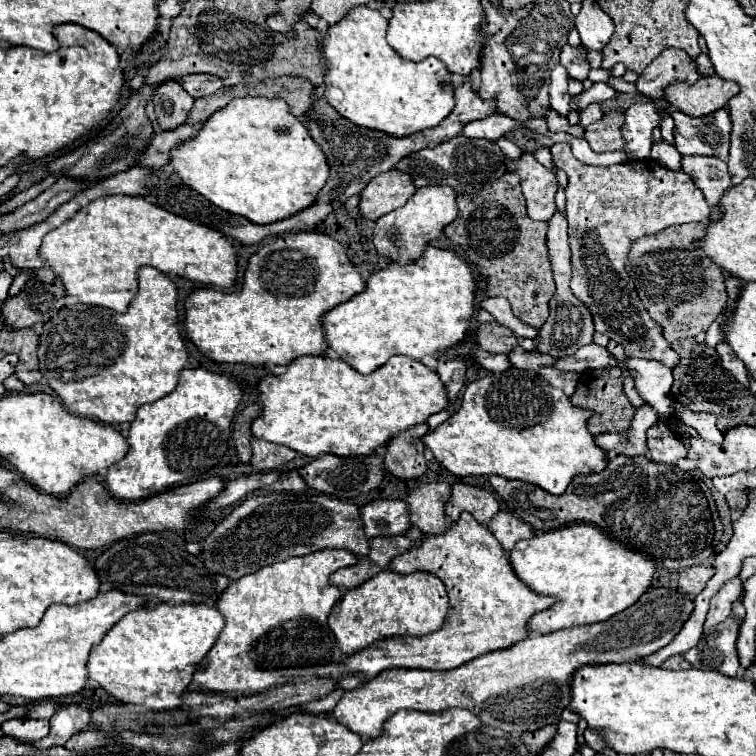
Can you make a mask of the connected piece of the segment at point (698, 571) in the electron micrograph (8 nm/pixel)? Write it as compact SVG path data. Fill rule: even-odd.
M691 566L691 568L685 568L681 574L679 574L679 586L687 592L687 594L693 594L697 596L707 580L713 576L713 568L707 568L707 566Z

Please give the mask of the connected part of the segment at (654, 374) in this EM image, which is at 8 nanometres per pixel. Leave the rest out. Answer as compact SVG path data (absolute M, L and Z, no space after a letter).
M625 358L627 360L627 370L635 380L635 388L639 396L649 404L659 418L669 418L671 414L671 368L665 364L653 362L653 360L641 360L641 358Z

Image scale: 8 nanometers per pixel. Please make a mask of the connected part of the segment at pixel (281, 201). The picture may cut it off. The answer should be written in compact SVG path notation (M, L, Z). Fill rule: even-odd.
M235 98L225 108L211 114L193 138L179 142L173 150L169 150L169 156L173 172L179 174L189 188L205 196L221 210L245 216L255 224L271 224L307 208L313 204L317 192L329 178L327 160L321 148L313 142L303 122L291 116L285 100Z

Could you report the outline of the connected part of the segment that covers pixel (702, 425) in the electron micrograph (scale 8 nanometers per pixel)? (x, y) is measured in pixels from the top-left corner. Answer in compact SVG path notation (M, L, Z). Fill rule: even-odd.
M685 408L677 410L677 416L691 428L697 430L697 434L701 434L703 440L713 442L713 444L721 444L723 434L717 430L715 426L715 416L713 414L703 414L703 412L691 412Z

